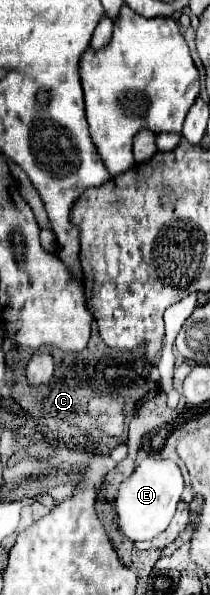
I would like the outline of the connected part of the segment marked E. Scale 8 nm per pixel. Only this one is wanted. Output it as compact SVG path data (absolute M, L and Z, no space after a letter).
M145 457L137 465L133 475L121 483L119 493L115 497L115 507L117 507L117 519L119 519L121 533L127 539L131 539L133 543L151 541L153 537L157 537L161 531L167 529L169 521L173 519L175 507L181 499L183 489L185 489L185 481L183 481L181 469L175 461Z

